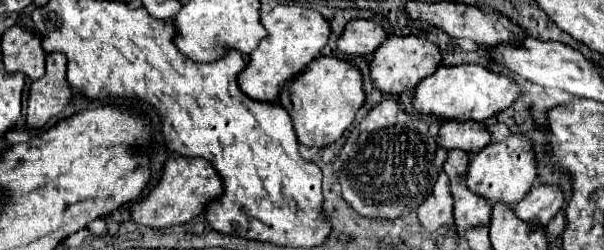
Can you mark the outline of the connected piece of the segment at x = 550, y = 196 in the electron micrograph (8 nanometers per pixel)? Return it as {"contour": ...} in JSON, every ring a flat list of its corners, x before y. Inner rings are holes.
{"contour":[[535,185,527,193,519,205,515,205,515,213,525,221,539,221,541,225,547,225,555,213,563,207,565,195,557,185]]}

